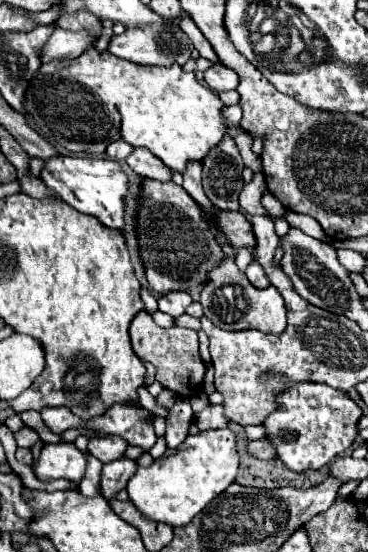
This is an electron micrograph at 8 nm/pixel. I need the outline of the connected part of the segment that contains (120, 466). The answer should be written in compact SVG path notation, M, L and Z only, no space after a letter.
M120 457L118 461L106 463L102 469L102 479L100 479L102 495L106 499L112 499L120 489L126 487L128 479L136 473L136 469L138 469L138 463L128 457Z

